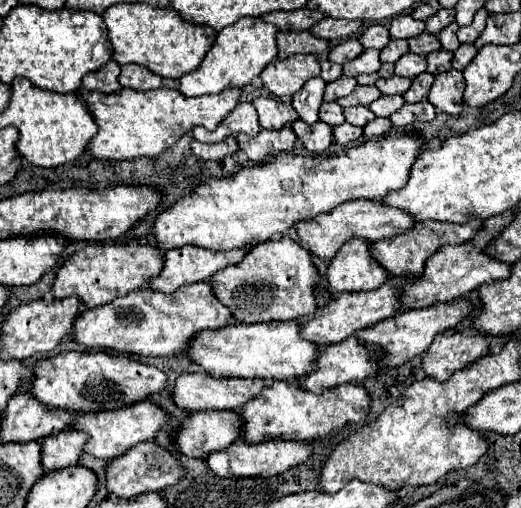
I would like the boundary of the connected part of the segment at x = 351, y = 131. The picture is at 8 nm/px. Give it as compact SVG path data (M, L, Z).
M344 122L344 124L340 124L340 126L334 126L332 132L334 132L334 140L336 140L338 144L350 144L350 142L362 138L362 128L352 126L352 124L348 124L348 122Z

